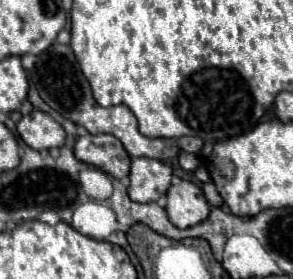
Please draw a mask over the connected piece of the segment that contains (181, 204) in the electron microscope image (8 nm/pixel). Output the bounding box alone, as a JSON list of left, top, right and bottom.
[166,180,210,228]

